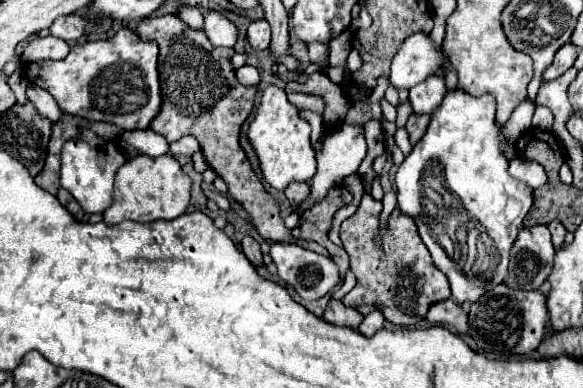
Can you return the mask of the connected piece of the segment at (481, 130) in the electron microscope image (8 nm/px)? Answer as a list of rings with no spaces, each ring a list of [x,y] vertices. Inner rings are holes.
[[[456,88],[446,92],[442,104],[432,112],[422,140],[412,148],[396,172],[398,206],[404,214],[414,218],[436,268],[442,270],[450,282],[452,300],[456,304],[476,302],[484,292],[504,282],[510,248],[534,202],[534,190],[508,174],[508,158],[504,156],[506,146],[508,138],[496,124],[494,96],[482,94],[474,98]],[[432,172],[434,176],[438,174],[444,178],[444,186],[460,200],[466,214],[484,228],[484,234],[476,234],[476,240],[470,234],[464,234],[464,238],[456,238],[456,234],[448,238],[438,236],[432,230],[426,200],[426,190],[430,186],[428,176]]]

